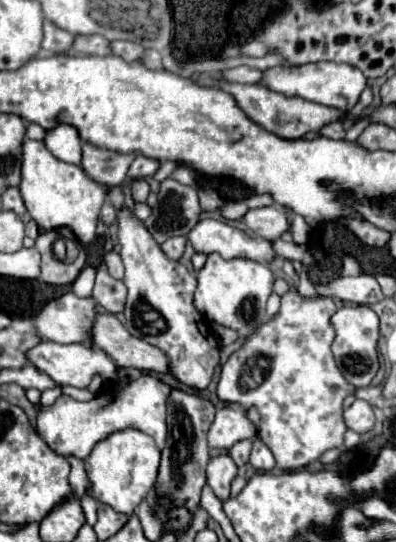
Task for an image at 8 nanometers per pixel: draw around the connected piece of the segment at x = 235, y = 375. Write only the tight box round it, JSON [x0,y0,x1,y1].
[217,288,355,470]

